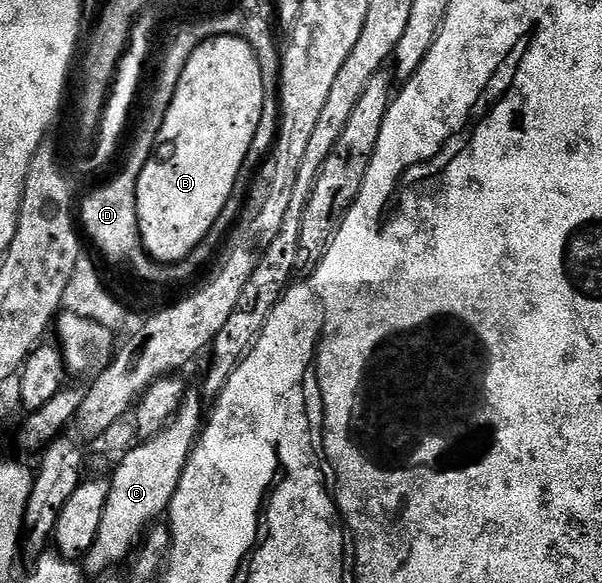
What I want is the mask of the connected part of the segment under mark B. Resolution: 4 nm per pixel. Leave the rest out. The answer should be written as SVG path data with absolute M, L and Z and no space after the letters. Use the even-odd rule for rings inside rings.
M242 36L209 37L189 55L189 63L185 63L185 71L181 71L181 79L175 85L173 103L165 111L159 141L137 179L135 206L146 256L160 263L176 263L209 235L233 195L237 173L261 123L264 99L263 76L255 48Z

